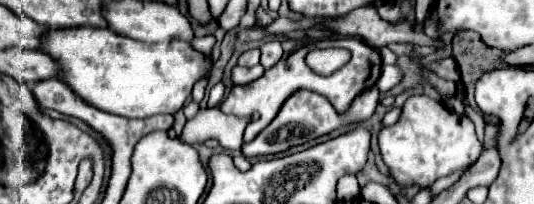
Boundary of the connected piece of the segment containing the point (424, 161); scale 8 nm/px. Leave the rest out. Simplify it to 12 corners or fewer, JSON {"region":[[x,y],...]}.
{"region":[[411,96],[379,148],[399,186],[429,188],[483,152],[473,122]]}

